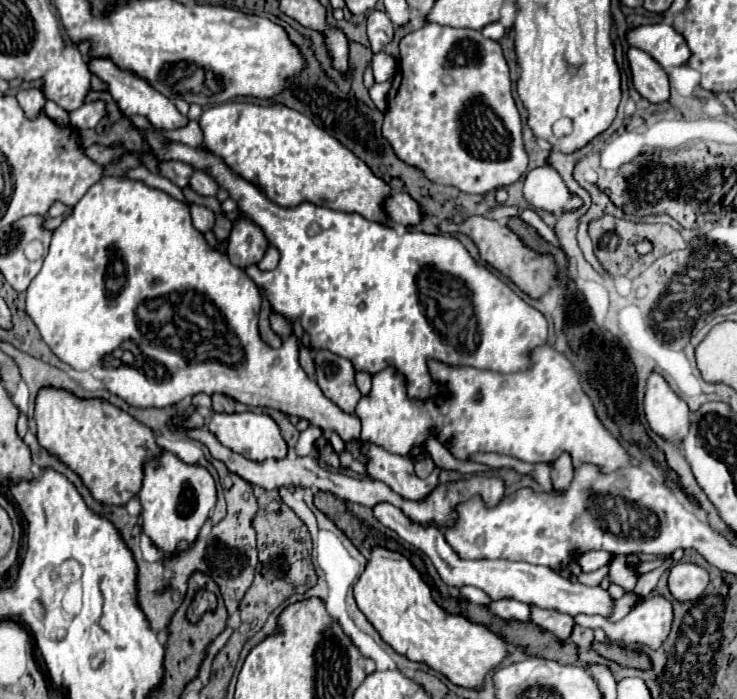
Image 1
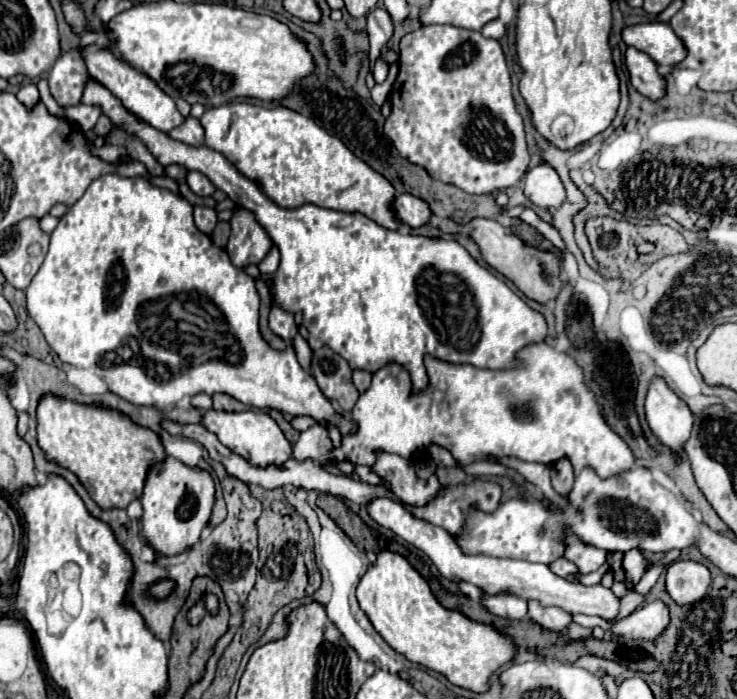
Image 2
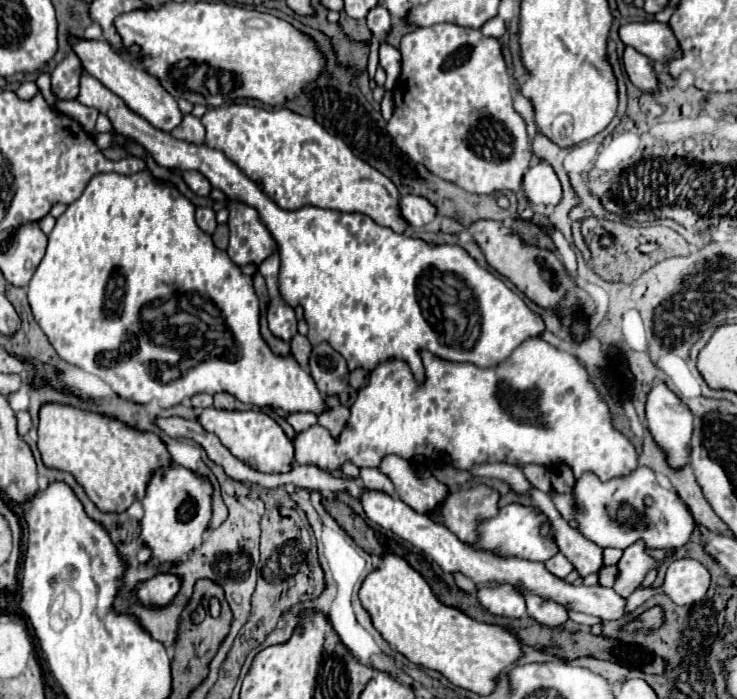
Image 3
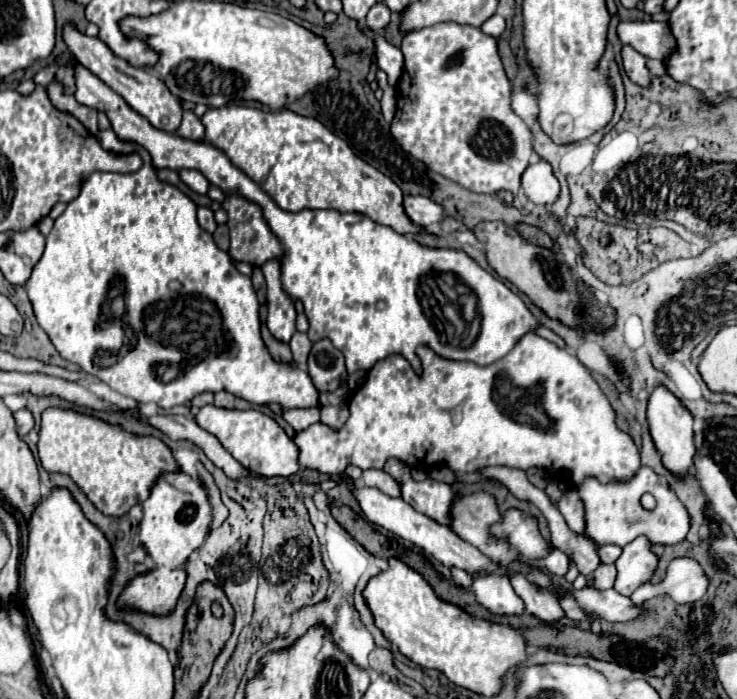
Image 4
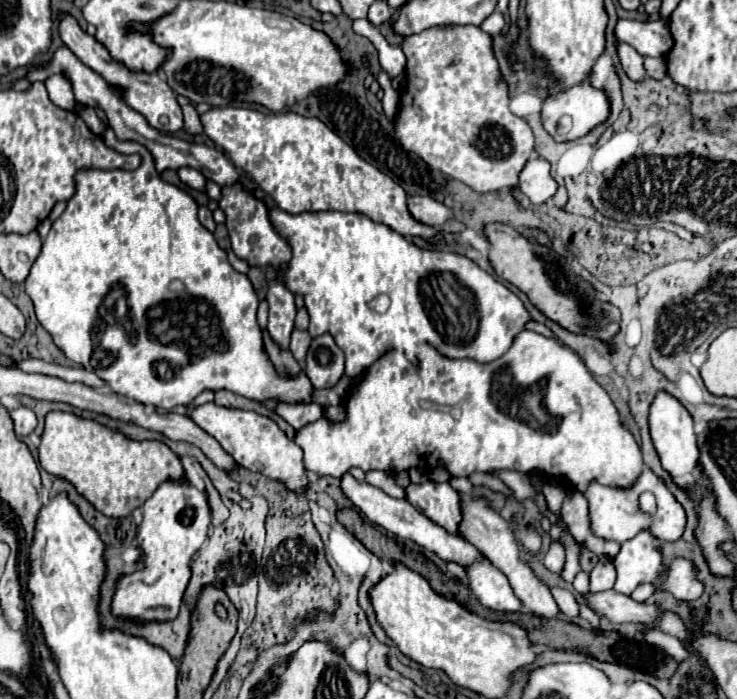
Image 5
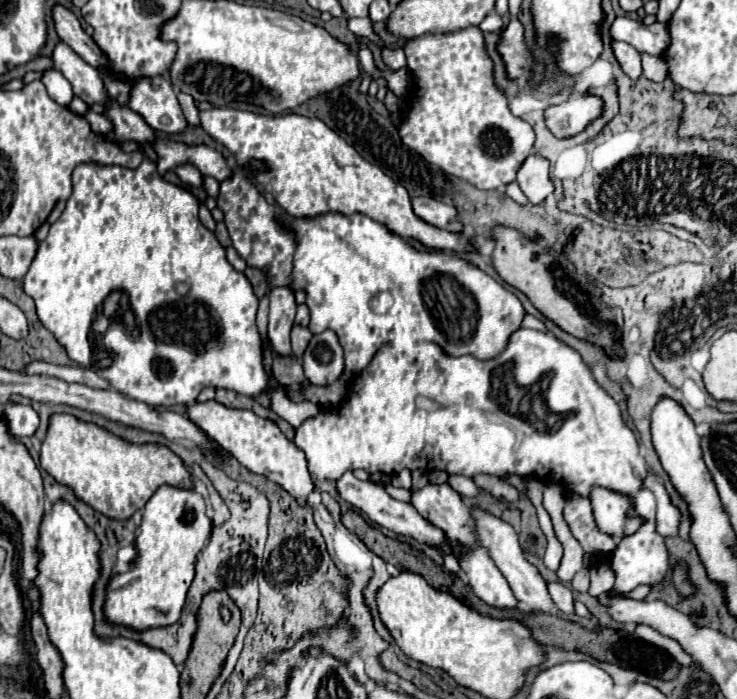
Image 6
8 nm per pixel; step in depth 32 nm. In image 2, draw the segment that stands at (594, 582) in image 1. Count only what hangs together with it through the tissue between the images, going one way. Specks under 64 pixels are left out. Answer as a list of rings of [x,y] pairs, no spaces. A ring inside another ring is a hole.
[[[604,564],[604,566],[600,566],[596,572],[590,572],[590,574],[580,574],[580,576],[578,576],[578,582],[580,582],[580,584],[584,584],[584,586],[594,586],[594,584],[600,584],[602,576],[604,576],[608,570],[610,570],[610,566],[608,566],[608,564]]]

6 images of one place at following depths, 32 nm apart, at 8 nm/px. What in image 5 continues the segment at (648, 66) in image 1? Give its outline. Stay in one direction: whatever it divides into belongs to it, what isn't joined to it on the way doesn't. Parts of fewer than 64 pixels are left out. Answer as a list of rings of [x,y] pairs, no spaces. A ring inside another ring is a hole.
[[[618,44],[618,56],[622,62],[624,72],[628,74],[630,80],[634,82],[644,82],[646,80],[646,68],[644,68],[644,58],[628,44]]]

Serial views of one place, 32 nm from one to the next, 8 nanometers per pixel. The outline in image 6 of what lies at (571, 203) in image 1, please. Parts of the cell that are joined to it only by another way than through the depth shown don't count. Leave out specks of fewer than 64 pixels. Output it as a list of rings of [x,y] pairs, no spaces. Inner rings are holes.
[[[532,154],[518,172],[518,184],[532,204],[544,202],[554,192],[554,182],[548,176],[548,160]]]

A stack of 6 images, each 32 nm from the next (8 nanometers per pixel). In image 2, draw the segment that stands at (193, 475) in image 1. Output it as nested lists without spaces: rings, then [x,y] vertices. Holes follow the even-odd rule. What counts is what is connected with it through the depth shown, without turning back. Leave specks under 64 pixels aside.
[[[166,456],[164,462],[152,464],[148,468],[146,484],[144,484],[144,490],[142,490],[142,496],[140,496],[140,502],[142,502],[142,508],[144,508],[144,514],[142,514],[142,534],[148,538],[150,546],[156,550],[156,554],[160,558],[172,558],[172,556],[184,554],[194,544],[198,544],[200,532],[208,524],[214,500],[216,500],[214,498],[214,480],[212,480],[212,476],[206,470],[190,468],[190,466],[182,464],[182,462],[178,462],[176,458]]]

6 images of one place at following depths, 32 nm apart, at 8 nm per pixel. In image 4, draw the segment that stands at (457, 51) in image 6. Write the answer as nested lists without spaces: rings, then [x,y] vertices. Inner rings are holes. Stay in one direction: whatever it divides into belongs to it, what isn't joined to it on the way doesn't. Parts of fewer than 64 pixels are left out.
[[[436,24],[430,28],[422,28],[422,30],[414,30],[408,32],[402,40],[400,46],[402,54],[404,54],[404,72],[396,84],[396,114],[390,122],[390,134],[394,136],[394,140],[402,146],[404,152],[408,152],[410,156],[414,156],[416,160],[424,162],[428,168],[432,168],[434,172],[438,172],[444,178],[454,180],[456,184],[464,186],[470,192],[482,192],[482,194],[494,194],[500,190],[510,190],[510,192],[518,192],[520,190],[520,178],[524,174],[524,170],[530,164],[530,156],[532,156],[532,134],[528,130],[528,126],[524,124],[524,120],[520,116],[514,114],[514,110],[510,108],[510,94],[512,94],[512,82],[508,80],[500,54],[498,54],[498,42],[492,36],[484,36],[480,28],[472,28],[472,26],[460,26],[460,24]]]

